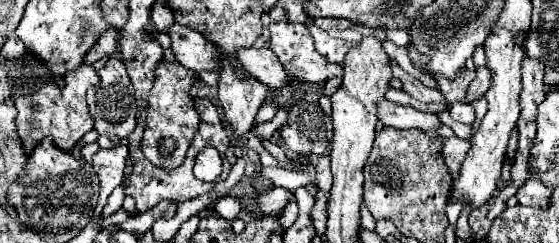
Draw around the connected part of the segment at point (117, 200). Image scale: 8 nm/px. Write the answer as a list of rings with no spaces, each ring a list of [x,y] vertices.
[[[120,185],[120,187],[116,187],[116,191],[108,197],[108,203],[106,203],[104,209],[102,209],[102,217],[114,215],[114,213],[122,207],[122,201],[124,201],[124,195],[122,195],[122,185]]]

